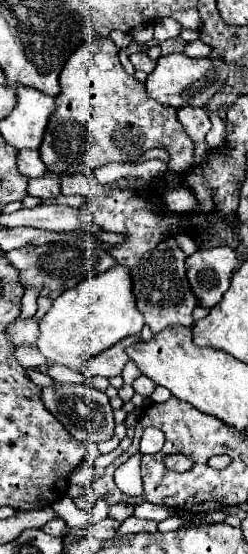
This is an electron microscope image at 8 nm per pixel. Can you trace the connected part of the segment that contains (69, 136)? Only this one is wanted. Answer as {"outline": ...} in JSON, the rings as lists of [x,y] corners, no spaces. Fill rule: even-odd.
{"outline":[[[96,37],[84,43],[60,73],[56,111],[40,145],[40,157],[46,169],[58,175],[86,173],[112,161],[138,161],[151,148],[164,148],[170,156],[168,167],[178,173],[192,168],[194,143],[178,121],[176,109],[148,97],[144,85],[126,75],[112,39]]]}

